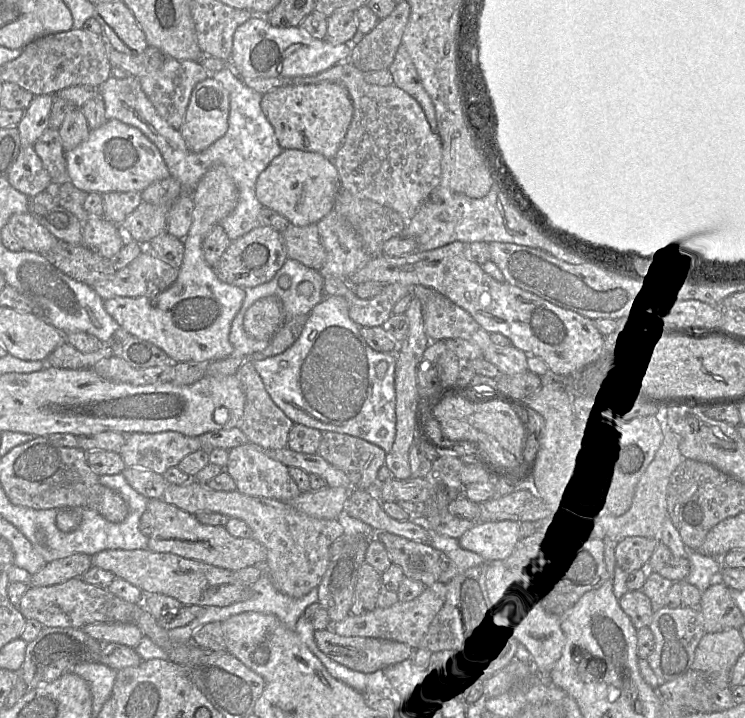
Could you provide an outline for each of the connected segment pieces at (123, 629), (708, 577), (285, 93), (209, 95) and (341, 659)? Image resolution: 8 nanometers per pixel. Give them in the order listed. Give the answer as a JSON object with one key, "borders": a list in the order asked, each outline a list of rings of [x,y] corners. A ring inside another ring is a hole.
{"borders":[[[[90,624],[81,628],[99,642],[111,642],[135,649],[144,637],[137,624]]],[[[688,551],[686,557],[689,560],[690,570],[681,582],[696,586],[702,593],[713,582],[718,580],[718,575],[722,568],[720,558],[702,555],[695,551]]],[[[333,82],[279,87],[262,94],[260,106],[282,149],[317,152],[329,160],[341,147],[353,116],[348,91]]],[[[212,76],[197,83],[193,88],[183,124],[179,131],[187,148],[201,152],[221,138],[228,129],[230,99],[228,91]]],[[[331,628],[317,630],[314,633],[317,647],[330,659],[362,673],[373,673],[387,666],[400,663],[412,656],[415,649],[405,643],[366,637],[344,637],[336,634]]]]}

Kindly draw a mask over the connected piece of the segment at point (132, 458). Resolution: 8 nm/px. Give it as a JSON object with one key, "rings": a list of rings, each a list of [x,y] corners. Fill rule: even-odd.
{"rings":[[[176,431],[159,433],[131,433],[120,451],[126,467],[149,469],[163,475],[169,468],[177,466],[188,454],[202,449],[199,437],[188,437]]]}

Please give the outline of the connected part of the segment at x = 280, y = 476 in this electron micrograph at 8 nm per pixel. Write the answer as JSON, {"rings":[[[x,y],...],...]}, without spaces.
{"rings":[[[246,443],[228,451],[228,463],[224,469],[234,480],[236,490],[252,497],[263,497],[289,503],[301,494],[289,474],[288,467],[270,458],[265,450]]]}

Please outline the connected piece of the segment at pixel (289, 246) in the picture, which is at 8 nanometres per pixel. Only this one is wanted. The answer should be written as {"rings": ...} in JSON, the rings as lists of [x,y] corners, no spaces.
{"rings":[[[289,224],[280,232],[287,258],[320,270],[326,259],[326,251],[320,241],[316,224],[296,226]]]}

